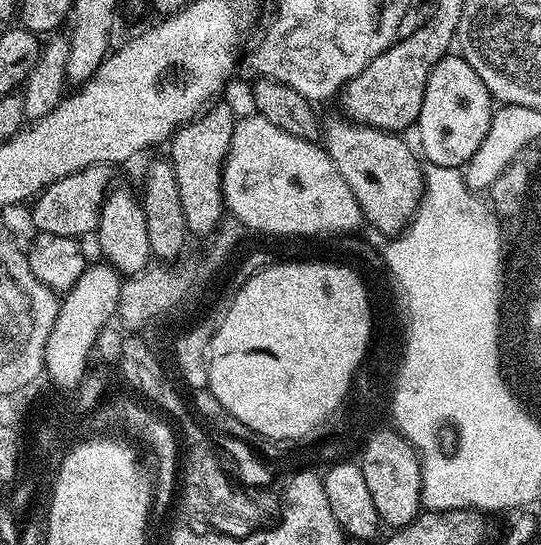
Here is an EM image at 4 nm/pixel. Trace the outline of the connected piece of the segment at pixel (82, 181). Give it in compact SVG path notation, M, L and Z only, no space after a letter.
M106 164L89 166L88 168L84 168L80 172L72 172L72 176L64 176L60 180L56 180L51 186L47 186L46 189L43 190L41 194L37 195L37 197L35 197L32 202L32 207L34 206L34 211L31 212L30 218L32 221L34 221L35 227L33 229L44 234L51 234L52 236L68 236L69 238L76 239L81 239L83 237L82 234L93 235L98 229L98 212L102 209L102 202L106 199L107 193L112 186L112 181L110 182L110 170L111 167Z

